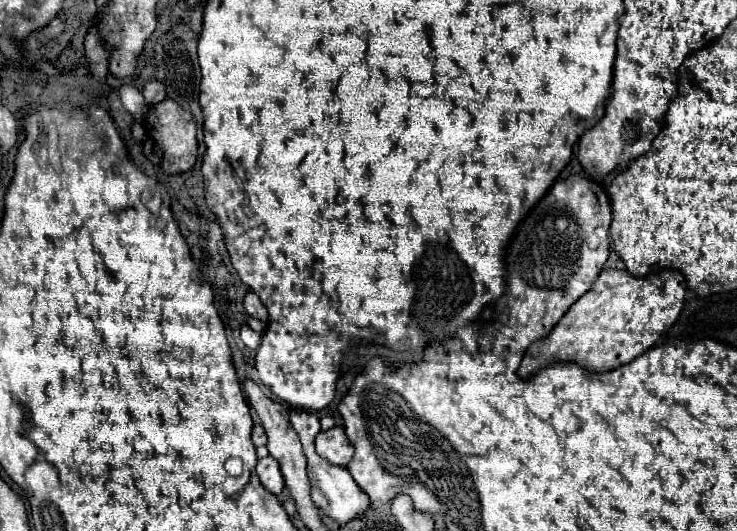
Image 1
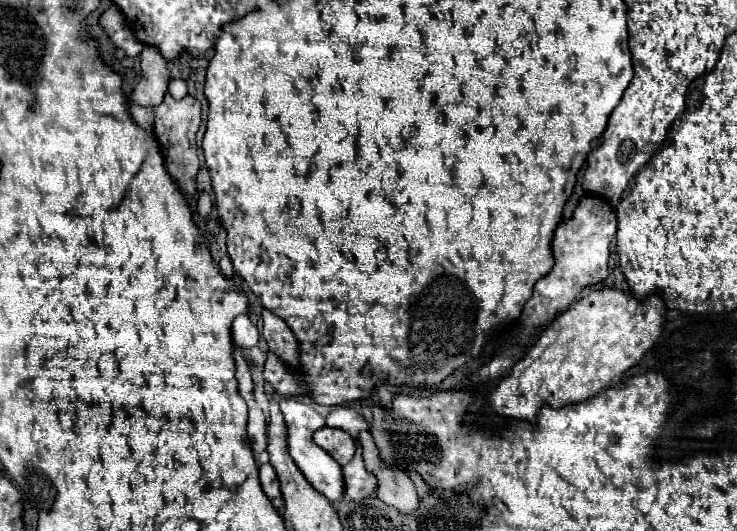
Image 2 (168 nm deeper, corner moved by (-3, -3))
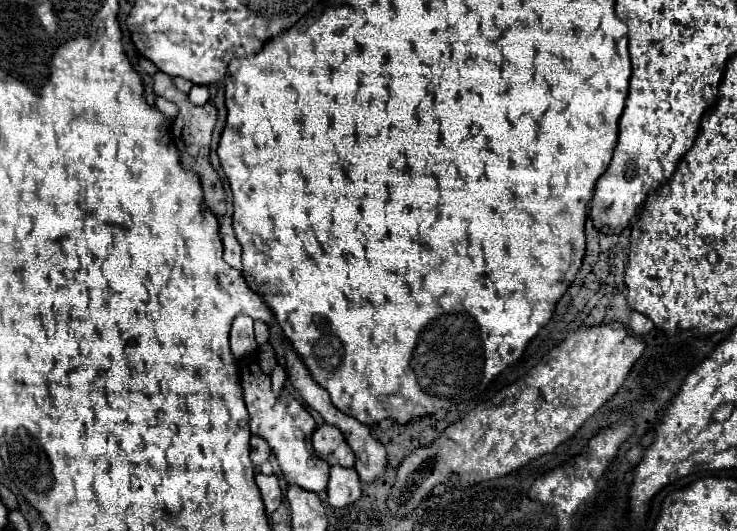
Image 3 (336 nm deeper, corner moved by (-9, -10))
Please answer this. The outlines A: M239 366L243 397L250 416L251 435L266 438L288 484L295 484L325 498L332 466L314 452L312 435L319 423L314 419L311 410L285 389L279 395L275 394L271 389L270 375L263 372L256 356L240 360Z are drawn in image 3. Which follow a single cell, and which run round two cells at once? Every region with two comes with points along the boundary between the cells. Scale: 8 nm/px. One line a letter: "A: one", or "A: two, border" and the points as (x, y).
A: one

